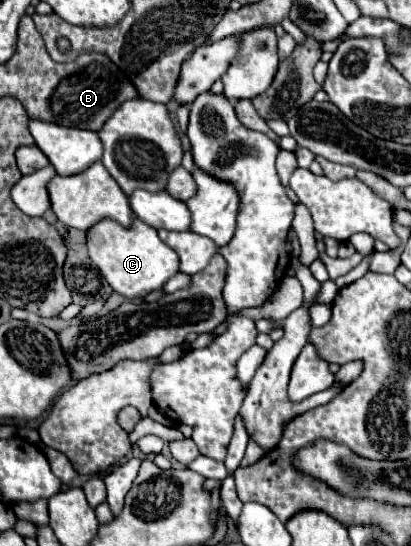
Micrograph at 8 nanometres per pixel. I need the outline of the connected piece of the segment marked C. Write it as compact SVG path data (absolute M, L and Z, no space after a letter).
M105 220L101 224L95 224L87 232L87 248L89 256L99 268L99 272L105 276L109 286L125 296L125 298L141 298L153 290L161 290L169 278L173 278L179 272L179 258L177 254L161 242L157 236L157 230L147 226L141 220L133 222L133 228L121 228L121 224L113 220Z

